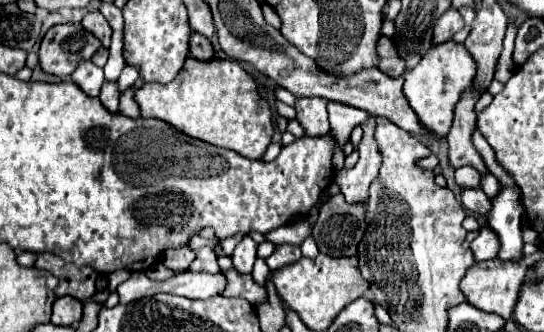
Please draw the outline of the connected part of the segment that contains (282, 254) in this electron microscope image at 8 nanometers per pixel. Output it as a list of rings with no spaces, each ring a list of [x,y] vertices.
[[[280,244],[280,246],[276,246],[274,254],[266,258],[266,264],[268,264],[268,268],[274,272],[274,270],[280,270],[280,268],[284,268],[284,266],[288,266],[288,264],[294,264],[294,262],[300,260],[300,258],[302,258],[302,252],[300,252],[298,246]]]

